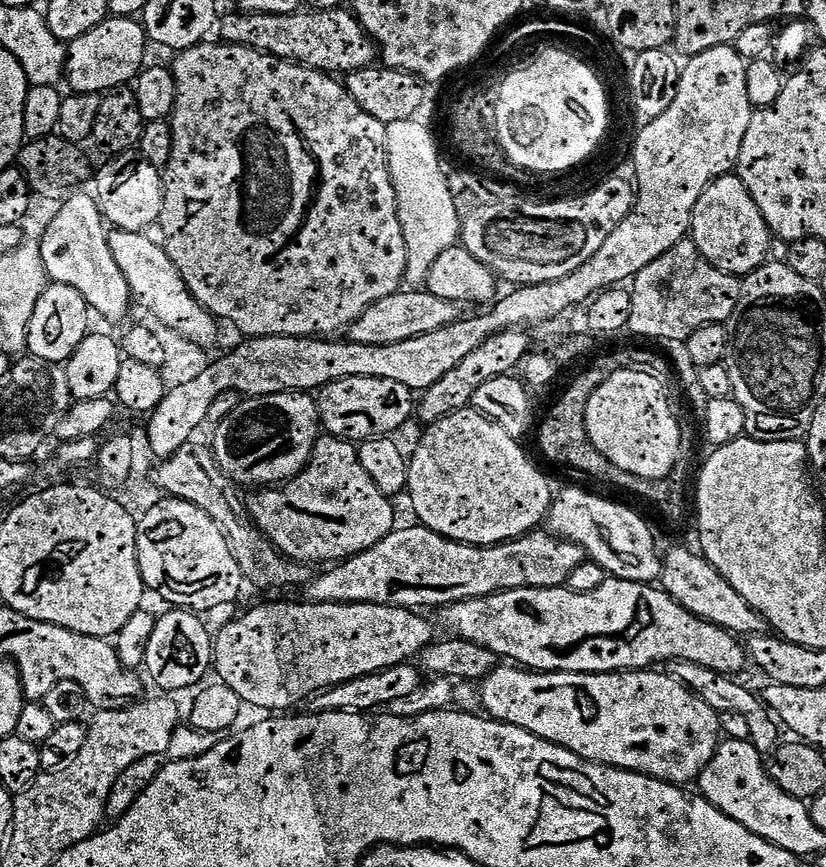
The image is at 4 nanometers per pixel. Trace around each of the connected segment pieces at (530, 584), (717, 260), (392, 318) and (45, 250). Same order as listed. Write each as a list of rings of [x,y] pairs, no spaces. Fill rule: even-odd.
[[[397,527],[370,550],[359,552],[358,555],[350,556],[347,560],[329,567],[332,569],[321,576],[320,573],[313,575],[312,581],[303,589],[303,599],[314,604],[388,604],[392,608],[425,610],[424,608],[439,609],[449,604],[476,600],[479,596],[494,596],[497,592],[510,588],[558,588],[568,583],[569,545],[564,542],[552,544],[553,537],[547,531],[530,532],[527,536],[510,540],[503,546],[477,548],[474,544],[447,540],[426,527],[415,527]]]
[[[736,174],[718,178],[710,182],[706,190],[702,190],[702,198],[698,198],[698,206],[694,206],[690,239],[714,267],[737,278],[746,277],[761,268],[769,259],[768,247],[774,243],[774,237],[768,230],[768,223],[762,218],[762,210],[758,210],[750,190],[746,190],[746,186]]]
[[[401,290],[382,302],[374,302],[355,322],[348,325],[346,336],[353,344],[362,346],[390,346],[418,338],[422,334],[434,334],[434,330],[449,328],[462,319],[461,305],[455,300],[438,298],[427,290]],[[421,291],[421,292],[420,292]]]
[[[84,190],[77,191],[63,201],[57,207],[60,209],[57,210],[56,217],[48,224],[49,232],[44,237],[39,237],[38,243],[44,270],[48,273],[48,279],[51,283],[65,284],[78,290],[78,294],[82,294],[82,298],[88,303],[89,309],[95,315],[97,312],[104,320],[120,320],[127,314],[128,307],[133,307],[132,291],[118,266],[118,262],[114,262],[114,254],[110,254],[109,229],[106,227],[106,221],[100,212],[100,207],[96,205],[95,195],[88,193],[87,196],[86,193],[87,191]]]

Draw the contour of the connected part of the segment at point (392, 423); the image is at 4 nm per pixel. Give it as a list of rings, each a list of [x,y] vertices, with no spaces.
[[[346,378],[319,389],[318,411],[323,431],[349,442],[388,438],[414,416],[413,389],[386,378]]]

